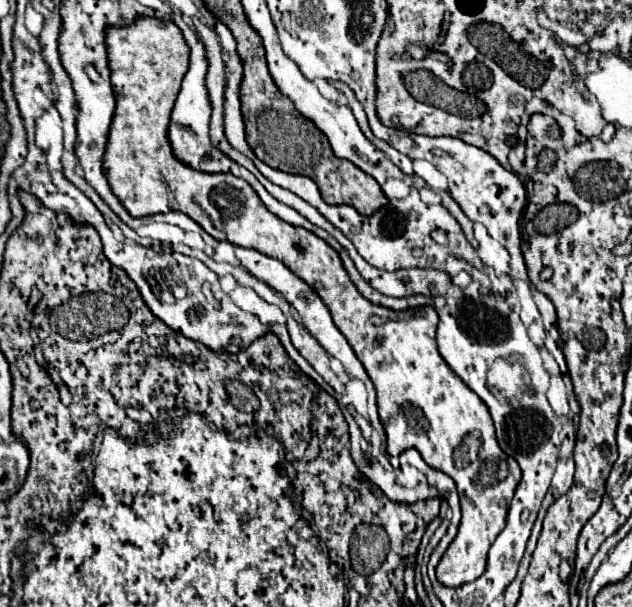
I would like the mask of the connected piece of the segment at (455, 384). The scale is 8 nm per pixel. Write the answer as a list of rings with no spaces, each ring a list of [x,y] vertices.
[[[141,17],[137,23],[129,27],[111,27],[107,29],[107,53],[109,53],[109,69],[111,69],[111,83],[115,89],[117,109],[111,123],[109,143],[105,151],[105,175],[113,193],[119,197],[123,207],[133,217],[147,217],[155,213],[167,211],[181,211],[189,215],[195,223],[199,223],[211,237],[219,241],[229,241],[239,247],[255,249],[263,255],[279,259],[287,265],[297,277],[301,277],[309,287],[317,291],[323,299],[331,317],[339,331],[345,335],[349,345],[353,347],[355,355],[363,363],[365,371],[369,373],[375,389],[377,389],[377,407],[379,417],[387,433],[387,451],[389,455],[397,457],[407,449],[417,449],[425,463],[437,471],[449,475],[459,491],[461,497],[461,525],[455,541],[445,551],[441,563],[437,565],[437,579],[445,587],[459,587],[463,583],[479,579],[487,567],[487,551],[497,539],[497,535],[505,527],[507,511],[511,499],[515,495],[515,487],[521,481],[521,469],[513,457],[507,457],[495,439],[495,429],[487,405],[451,371],[445,359],[437,351],[437,311],[433,307],[417,307],[407,311],[393,311],[387,307],[373,305],[367,301],[353,281],[349,279],[341,257],[335,249],[331,249],[323,239],[313,235],[303,227],[293,227],[273,215],[259,199],[259,195],[251,189],[251,185],[235,175],[229,173],[203,173],[195,171],[189,165],[181,163],[171,149],[167,131],[171,125],[171,107],[179,95],[179,83],[189,67],[189,47],[183,39],[181,29],[173,21],[161,21],[153,17]]]

